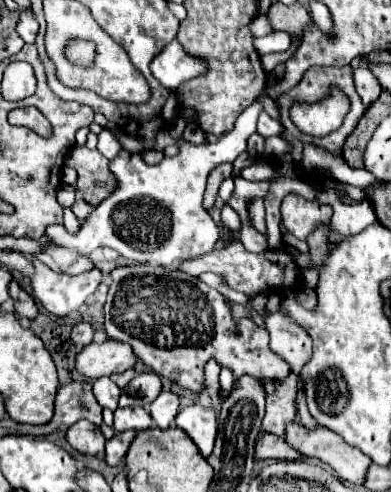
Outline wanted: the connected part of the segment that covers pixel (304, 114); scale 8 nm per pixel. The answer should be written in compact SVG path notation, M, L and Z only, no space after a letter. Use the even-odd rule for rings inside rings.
M333 87L327 97L315 103L293 103L289 115L291 121L307 135L325 137L343 125L349 107L349 97L339 87Z

